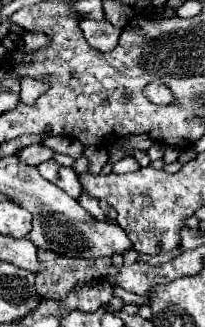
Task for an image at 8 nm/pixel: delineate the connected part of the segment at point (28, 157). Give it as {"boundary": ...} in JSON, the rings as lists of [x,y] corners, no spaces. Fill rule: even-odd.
{"boundary":[[[32,144],[32,146],[24,148],[24,150],[20,150],[18,156],[20,156],[22,162],[26,162],[26,164],[30,164],[30,166],[38,166],[40,162],[52,160],[52,158],[54,158],[54,150],[42,146],[42,144]]]}

